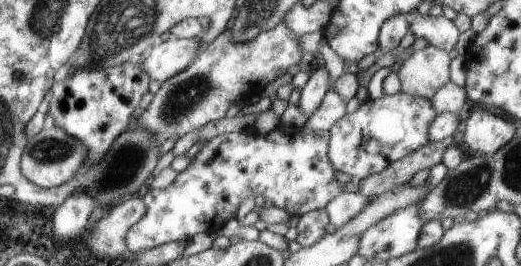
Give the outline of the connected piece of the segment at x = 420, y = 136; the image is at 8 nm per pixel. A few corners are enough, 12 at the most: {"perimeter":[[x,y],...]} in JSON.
{"perimeter":[[368,99],[329,129],[327,158],[360,181],[428,140],[429,100]]}

